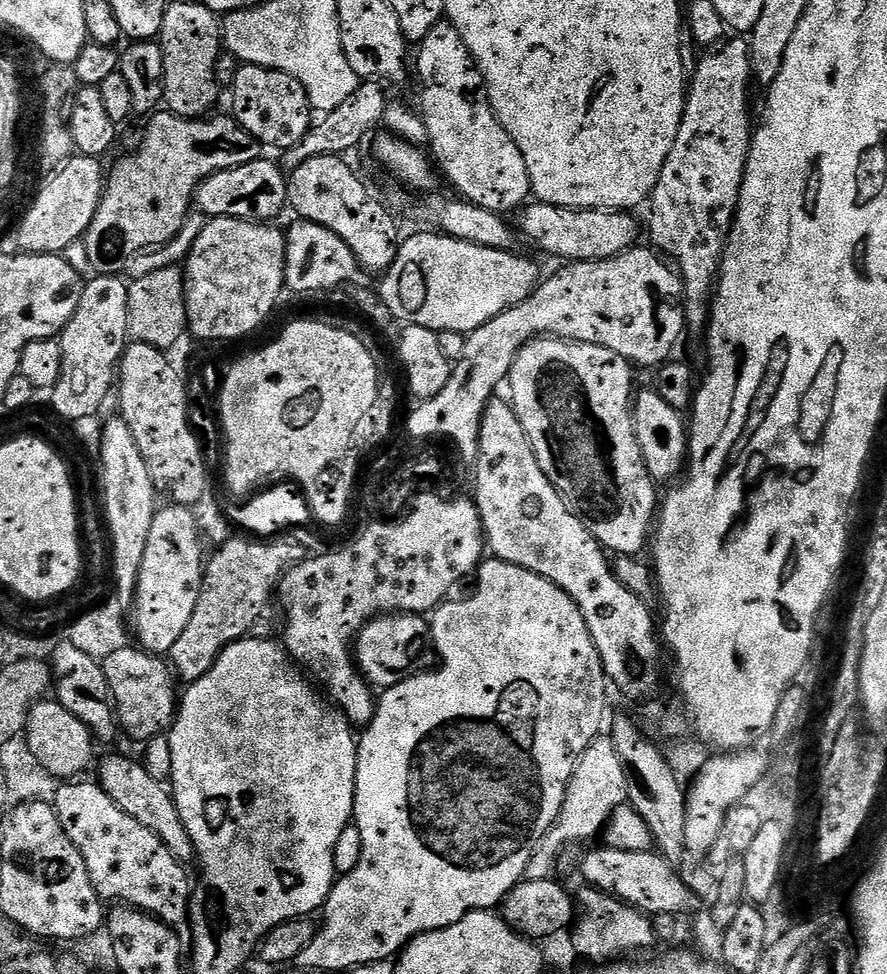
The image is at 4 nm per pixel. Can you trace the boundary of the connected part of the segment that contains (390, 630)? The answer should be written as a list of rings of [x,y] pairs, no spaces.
[[[385,614],[369,619],[368,625],[356,637],[354,660],[364,679],[383,690],[409,673],[429,671],[434,660],[432,629],[426,626],[425,617],[420,614]]]

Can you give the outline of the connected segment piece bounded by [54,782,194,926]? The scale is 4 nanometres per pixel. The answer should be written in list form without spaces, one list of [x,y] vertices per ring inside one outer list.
[[[64,782],[59,786],[56,792],[56,800],[54,799],[54,807],[58,814],[58,822],[62,822],[62,830],[66,830],[66,838],[70,838],[70,842],[74,842],[74,846],[78,846],[78,850],[82,854],[82,862],[86,862],[86,870],[90,874],[90,882],[96,888],[96,893],[100,896],[101,901],[116,900],[121,905],[129,908],[141,908],[144,912],[149,912],[151,916],[161,920],[163,924],[171,924],[180,926],[180,923],[187,921],[190,916],[190,905],[192,903],[192,893],[194,884],[188,881],[188,872],[183,868],[181,861],[174,854],[170,854],[170,850],[166,850],[166,846],[162,842],[162,838],[158,838],[158,834],[150,834],[150,830],[146,830],[146,826],[142,826],[142,822],[134,822],[134,818],[130,818],[130,814],[126,814],[126,810],[122,810],[104,793],[99,783],[80,784],[84,782]]]

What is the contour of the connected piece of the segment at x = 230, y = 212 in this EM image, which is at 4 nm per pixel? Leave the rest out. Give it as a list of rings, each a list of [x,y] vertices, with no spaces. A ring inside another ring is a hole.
[[[261,158],[246,166],[215,172],[197,188],[194,204],[208,218],[229,216],[253,222],[272,222],[288,204],[288,176],[274,161]]]

